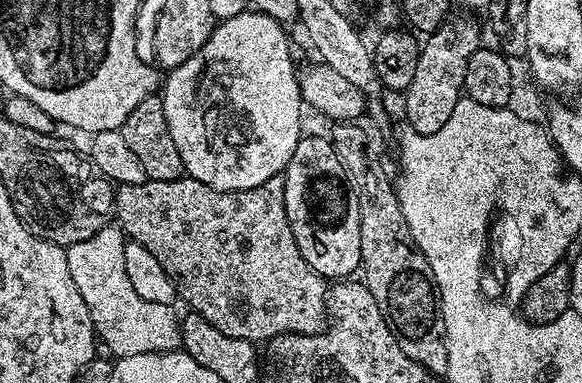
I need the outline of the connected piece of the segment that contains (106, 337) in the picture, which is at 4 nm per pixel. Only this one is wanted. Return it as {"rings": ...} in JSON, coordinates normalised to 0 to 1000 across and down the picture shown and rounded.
{"rings":[[[206,587],[179,590],[156,627],[143,627],[136,637],[115,645],[115,692],[122,697],[122,721],[129,728],[129,752],[136,752],[136,773],[143,773],[143,794],[149,794],[149,815],[156,815],[160,867],[172,901],[180,903],[201,935],[239,930],[241,924],[278,924],[311,903],[311,843],[302,807],[287,794],[259,794],[259,783],[246,783],[225,752],[225,731],[218,731],[218,697],[211,679],[211,658],[218,614]]]}

